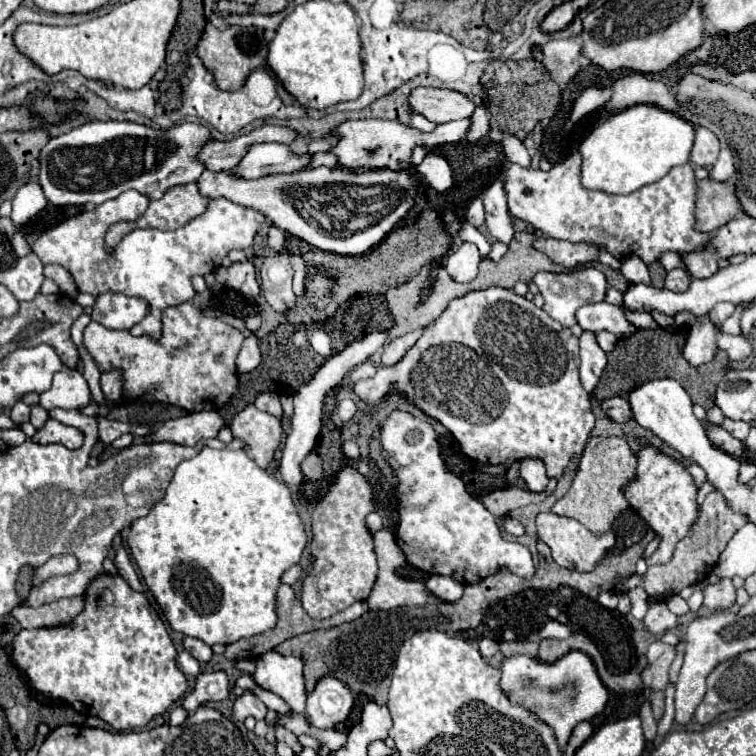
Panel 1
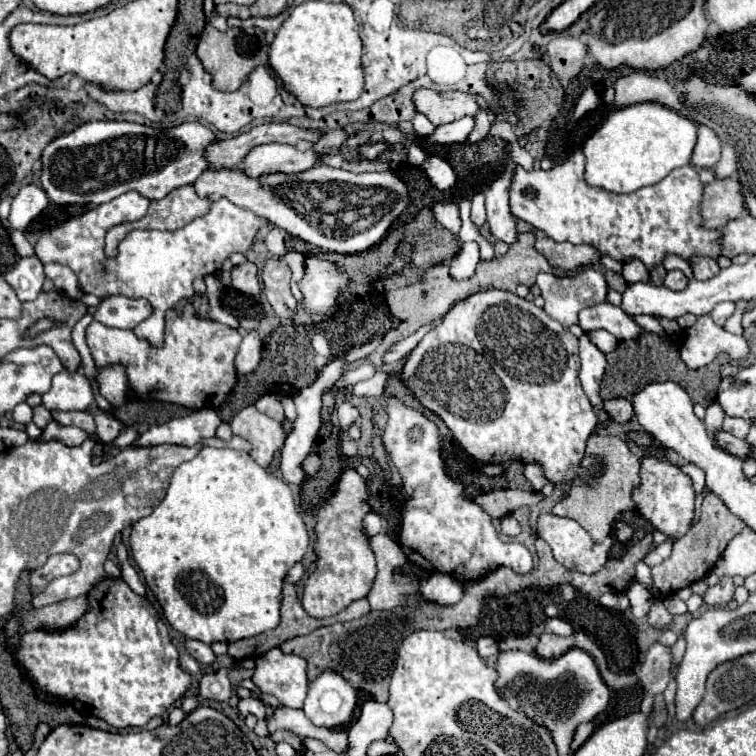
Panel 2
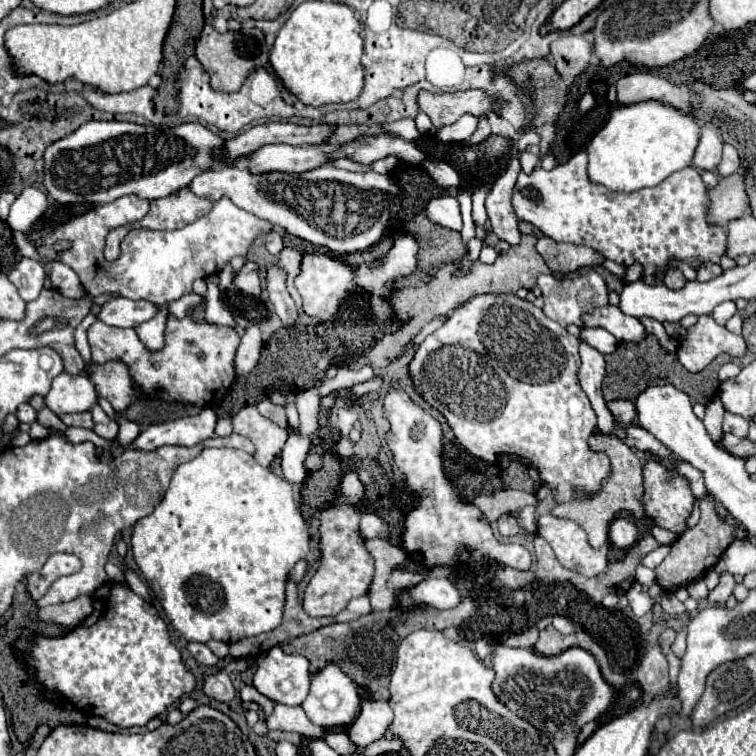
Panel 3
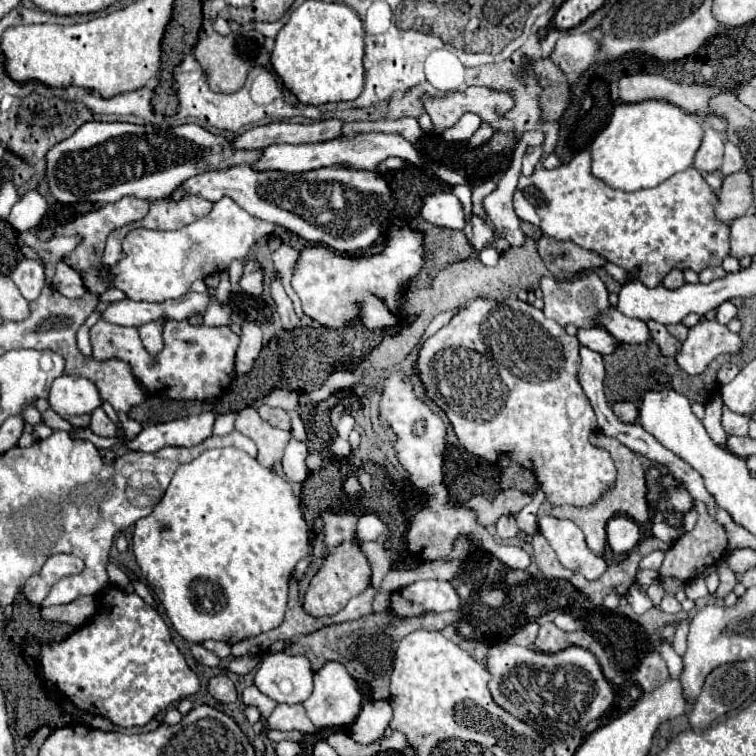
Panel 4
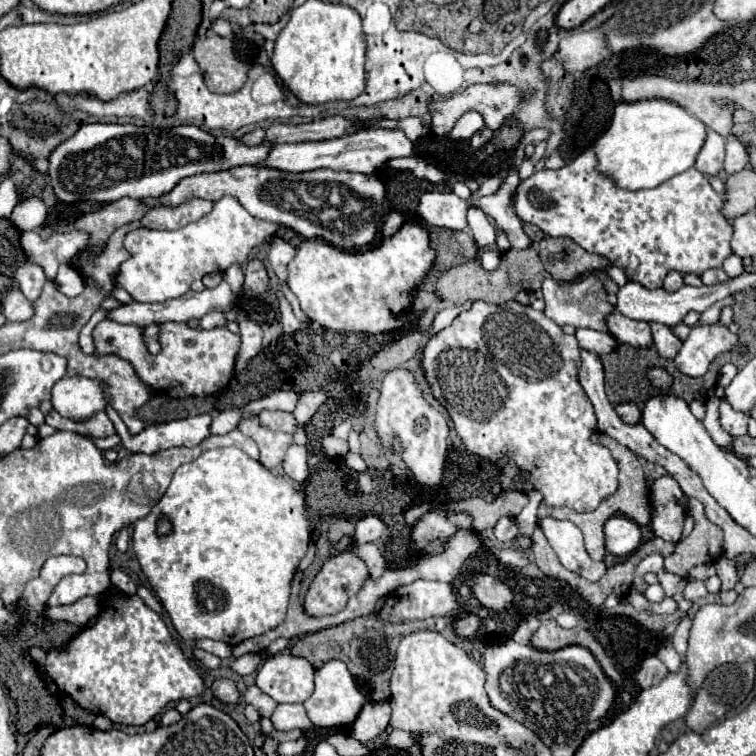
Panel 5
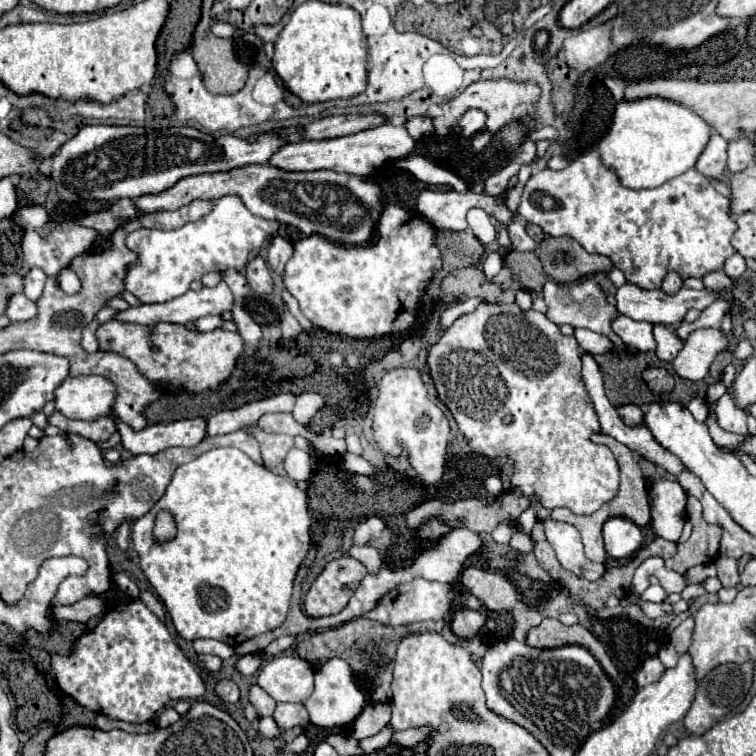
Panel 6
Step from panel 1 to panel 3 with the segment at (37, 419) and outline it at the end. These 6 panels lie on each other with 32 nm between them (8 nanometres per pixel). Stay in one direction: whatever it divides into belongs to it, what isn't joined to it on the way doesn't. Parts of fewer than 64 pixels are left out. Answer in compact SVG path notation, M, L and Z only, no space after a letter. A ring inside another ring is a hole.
M42 408L42 410L38 410L38 420L36 420L38 424L42 424L42 426L52 426L52 428L56 428L56 430L64 430L66 426L60 422L60 418L52 412L52 410L48 410L48 408Z

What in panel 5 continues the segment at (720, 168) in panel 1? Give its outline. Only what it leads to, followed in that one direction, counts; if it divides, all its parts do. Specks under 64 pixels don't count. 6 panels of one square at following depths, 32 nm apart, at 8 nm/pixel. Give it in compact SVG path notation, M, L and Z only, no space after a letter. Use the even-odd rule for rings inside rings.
M728 140L726 142L726 160L724 160L724 172L734 174L740 172L748 164L748 154L742 142Z

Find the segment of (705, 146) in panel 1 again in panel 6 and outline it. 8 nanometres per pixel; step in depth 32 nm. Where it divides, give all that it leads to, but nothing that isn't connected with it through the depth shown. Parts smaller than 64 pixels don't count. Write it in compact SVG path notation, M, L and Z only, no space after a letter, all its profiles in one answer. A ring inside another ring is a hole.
M713 132L696 162L696 170L708 178L720 178L726 168L726 146L728 142L720 134Z

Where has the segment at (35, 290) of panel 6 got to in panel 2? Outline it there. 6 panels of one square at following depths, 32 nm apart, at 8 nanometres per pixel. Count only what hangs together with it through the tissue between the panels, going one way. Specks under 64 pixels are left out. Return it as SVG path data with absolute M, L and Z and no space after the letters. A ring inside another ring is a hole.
M36 256L20 258L20 262L2 276L4 280L8 280L8 284L12 284L12 290L16 292L16 296L20 296L22 302L34 300L40 294L44 282L42 262Z

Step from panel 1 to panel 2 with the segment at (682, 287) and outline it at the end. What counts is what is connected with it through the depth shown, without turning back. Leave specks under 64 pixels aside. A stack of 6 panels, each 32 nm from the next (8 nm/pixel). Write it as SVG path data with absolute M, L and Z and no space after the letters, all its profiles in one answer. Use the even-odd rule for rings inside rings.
M670 270L664 280L664 286L670 290L684 290L688 286L688 278L682 270Z

